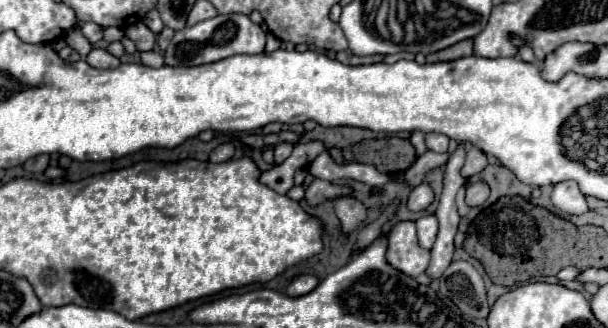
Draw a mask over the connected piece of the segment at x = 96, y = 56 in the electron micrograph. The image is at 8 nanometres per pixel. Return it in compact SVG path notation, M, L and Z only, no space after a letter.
M91 49L91 53L85 57L85 61L91 65L91 67L97 67L97 69L109 69L109 67L117 67L121 63L121 59L113 57L109 51L105 49Z

